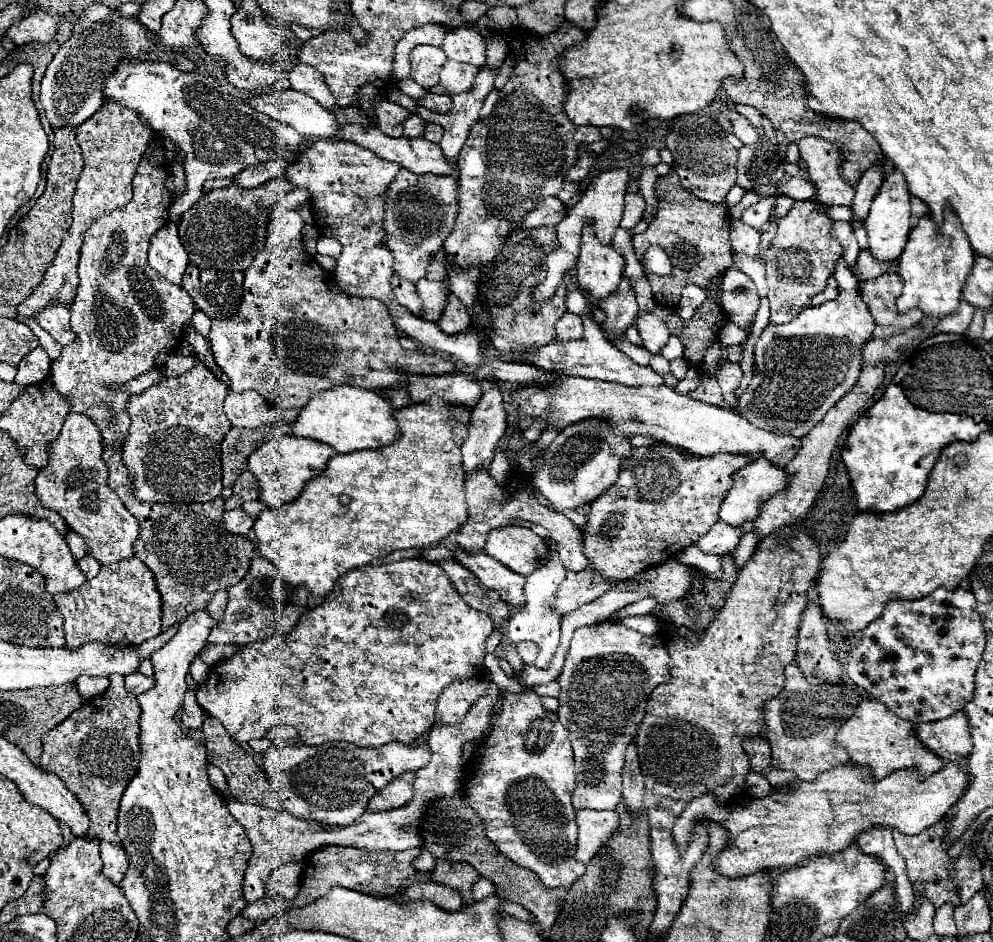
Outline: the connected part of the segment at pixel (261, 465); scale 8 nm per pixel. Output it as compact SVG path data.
M275 437L267 443L263 443L259 449L251 453L247 459L247 469L255 475L259 485L259 501L263 501L271 509L283 509L285 503L295 501L309 479L321 475L325 469L329 457L335 451L331 447L325 447L325 443L313 441L313 439L299 439L299 437Z

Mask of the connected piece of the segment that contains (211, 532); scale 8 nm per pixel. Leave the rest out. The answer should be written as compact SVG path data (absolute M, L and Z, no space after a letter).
M107 451L103 459L109 467L109 487L139 521L135 557L155 573L163 599L163 631L191 613L205 609L215 591L237 585L245 577L253 557L253 543L247 537L231 535L223 527L225 501L221 497L211 503L183 503L183 507L179 507L179 503L141 503L131 491L129 471L119 451Z

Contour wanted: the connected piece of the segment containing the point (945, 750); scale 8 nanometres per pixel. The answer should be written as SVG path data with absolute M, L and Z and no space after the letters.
M955 713L939 723L923 723L917 727L919 739L941 759L957 761L971 753L971 735L967 715Z

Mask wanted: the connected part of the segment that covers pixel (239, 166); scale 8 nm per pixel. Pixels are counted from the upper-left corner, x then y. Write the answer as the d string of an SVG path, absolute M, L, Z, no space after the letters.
M123 59L119 67L103 81L103 99L105 101L115 101L121 103L127 109L137 111L143 115L151 127L163 135L169 137L171 141L179 143L179 147L185 153L185 175L187 175L187 191L179 197L173 199L169 207L169 221L177 223L185 211L189 211L199 199L201 199L201 189L207 179L215 177L233 177L239 175L249 165L257 165L261 161L269 159L283 159L283 157L293 157L297 153L297 145L301 135L277 121L271 119L247 103L241 103L241 99L233 97L227 89L223 89L211 75L201 75L201 73L181 73L177 71L171 63L161 63L161 61L135 61L135 59Z

